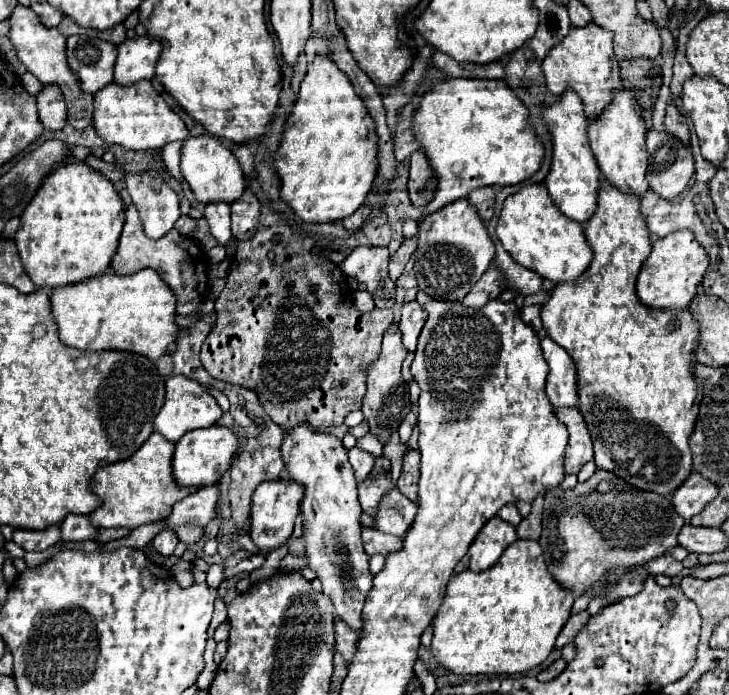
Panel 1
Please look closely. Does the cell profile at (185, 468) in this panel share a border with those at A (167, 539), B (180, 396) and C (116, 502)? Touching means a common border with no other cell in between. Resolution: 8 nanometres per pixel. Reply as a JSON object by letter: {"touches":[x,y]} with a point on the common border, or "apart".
{"A":"apart","B":{"touches":[194,429]},"C":{"touches":[173,474]}}

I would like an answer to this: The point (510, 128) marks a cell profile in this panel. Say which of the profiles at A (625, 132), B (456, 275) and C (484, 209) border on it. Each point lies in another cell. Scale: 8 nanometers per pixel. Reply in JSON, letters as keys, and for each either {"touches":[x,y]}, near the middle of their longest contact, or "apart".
{"A":"apart","B":{"touches":[442,207]},"C":{"touches":[480,187]}}

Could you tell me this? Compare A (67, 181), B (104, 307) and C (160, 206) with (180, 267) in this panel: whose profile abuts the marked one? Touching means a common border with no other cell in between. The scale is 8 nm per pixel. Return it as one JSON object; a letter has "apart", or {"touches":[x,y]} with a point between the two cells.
{"A":{"touches":[118,239]},"B":{"touches":[159,277]},"C":{"touches":[143,228]}}

